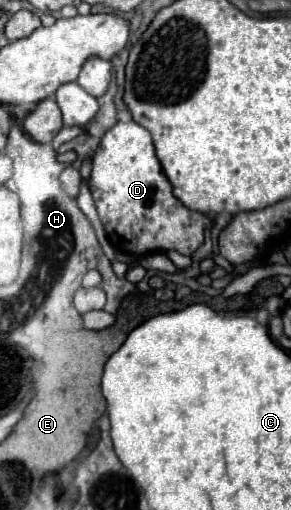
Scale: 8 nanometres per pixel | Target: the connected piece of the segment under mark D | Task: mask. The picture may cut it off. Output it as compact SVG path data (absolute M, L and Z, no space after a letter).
M134 120L116 122L104 132L92 158L88 186L106 236L118 252L146 256L176 250L184 256L192 256L204 242L204 228L212 226L212 220L188 210L174 198L172 186L156 158L150 132Z

